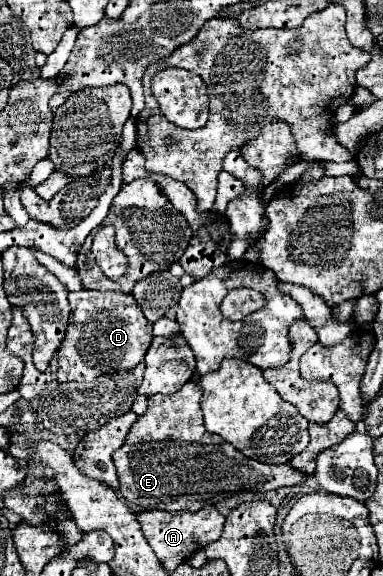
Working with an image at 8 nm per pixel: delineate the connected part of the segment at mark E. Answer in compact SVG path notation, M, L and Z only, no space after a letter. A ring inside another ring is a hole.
M189 380L175 394L149 396L149 408L131 426L125 444L113 452L113 462L119 478L119 494L133 502L143 504L145 510L159 508L167 512L191 510L197 512L207 504L217 504L231 492L259 490L267 492L279 486L301 484L305 476L293 472L289 464L261 464L245 458L221 436L209 434L203 426L199 408L201 388Z

